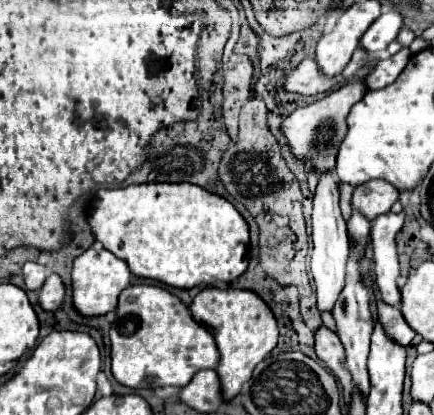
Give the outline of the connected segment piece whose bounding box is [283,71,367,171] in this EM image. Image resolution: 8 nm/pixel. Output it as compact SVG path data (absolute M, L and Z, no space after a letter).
M365 71L357 73L357 79L339 87L329 97L315 101L307 107L301 107L287 117L287 121L283 123L283 133L295 157L309 161L317 171L333 169L335 155L337 155L337 141L341 141L341 133L345 133L345 113L349 113L351 105L357 103L361 99L361 93L367 91L367 87L363 85L363 77L365 77Z

